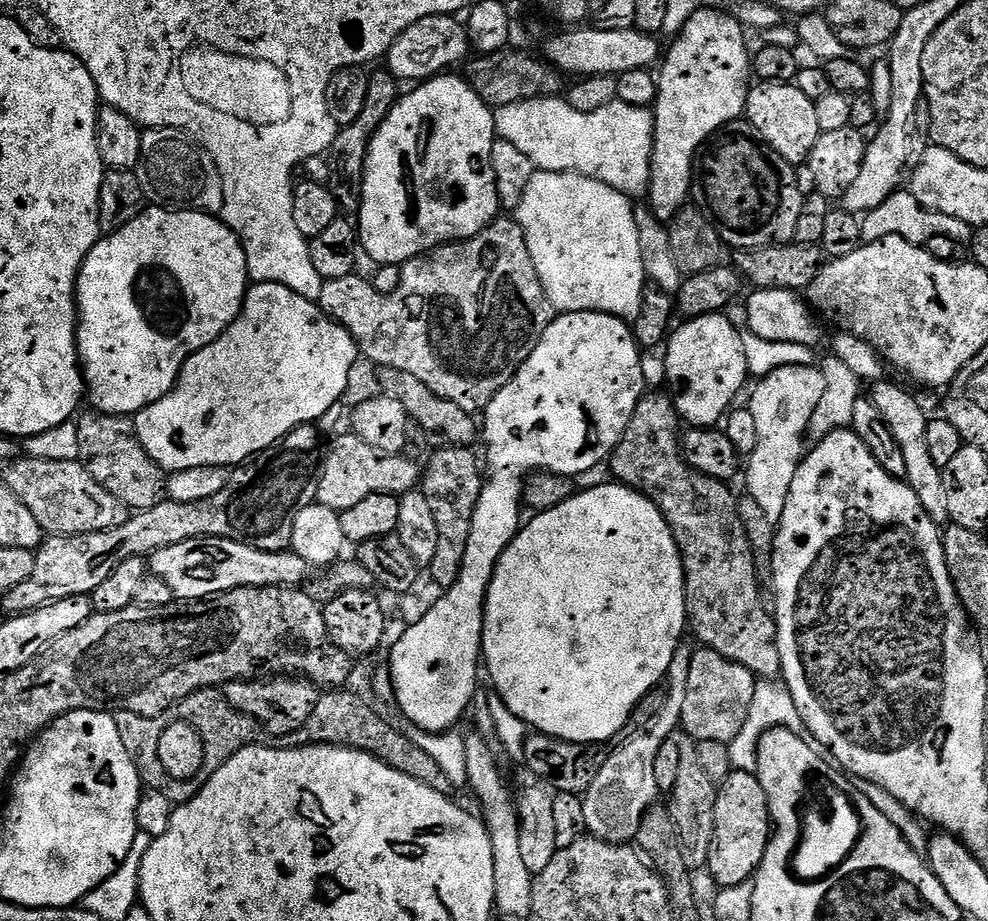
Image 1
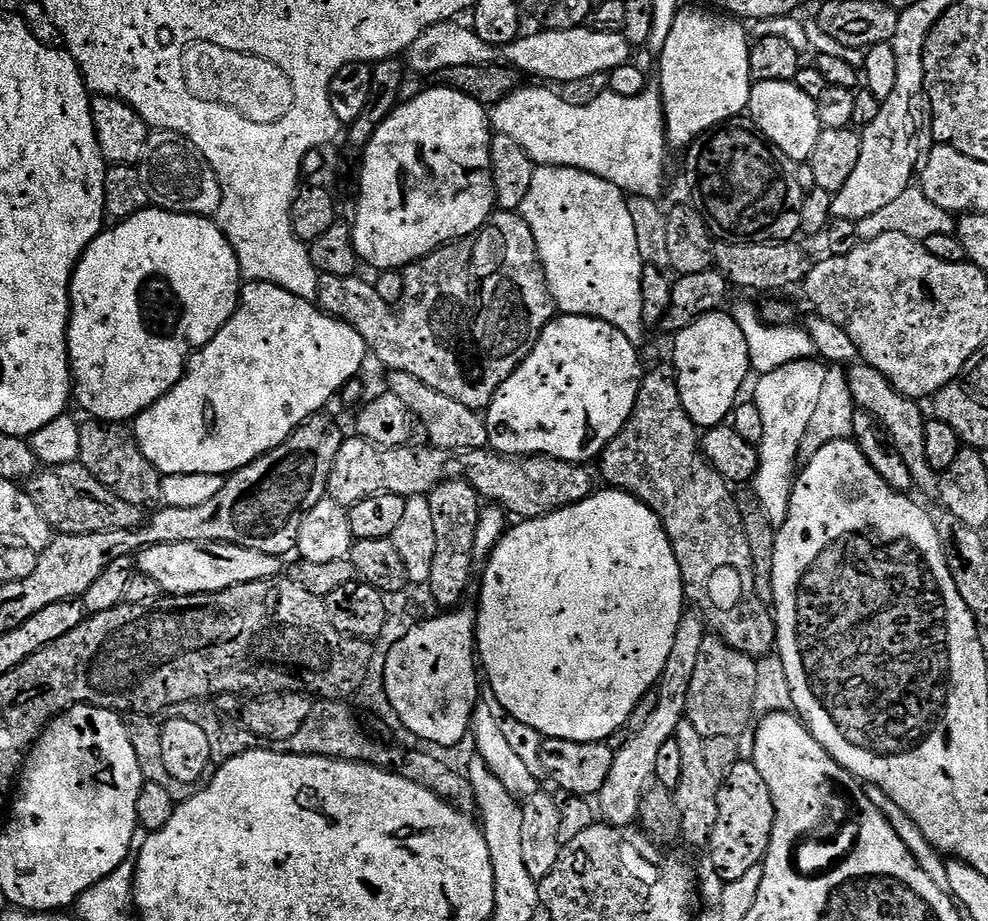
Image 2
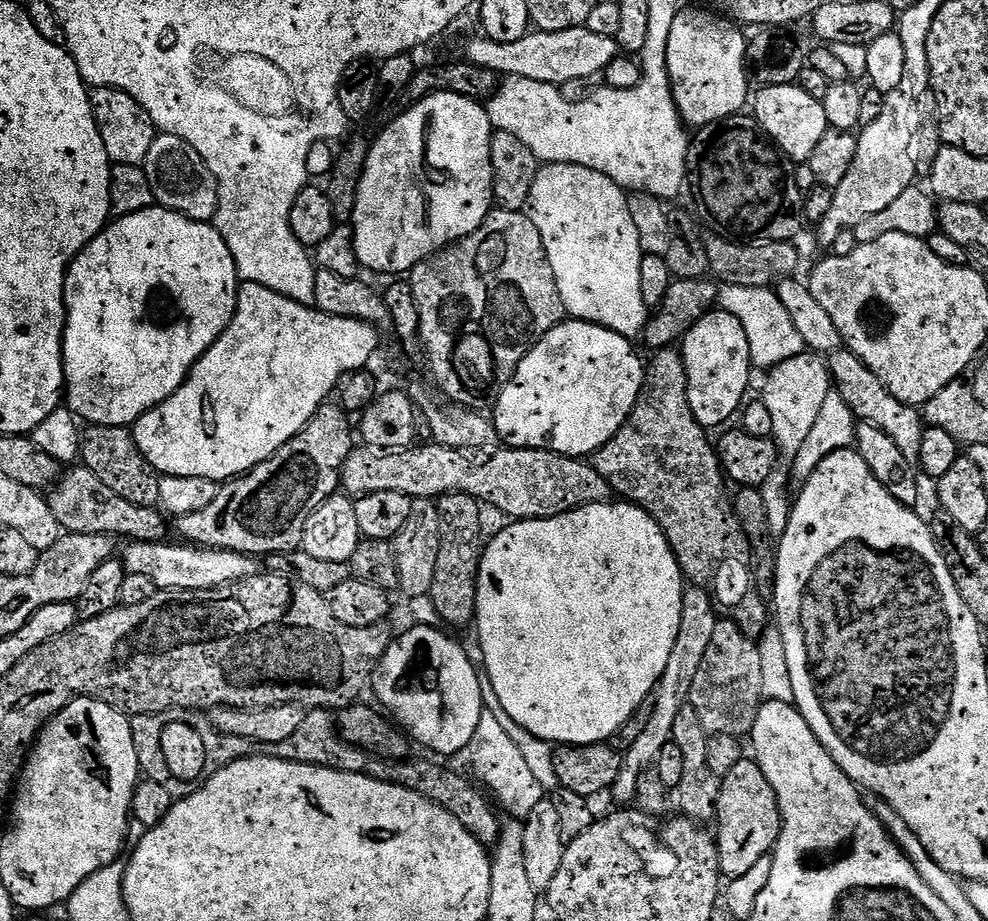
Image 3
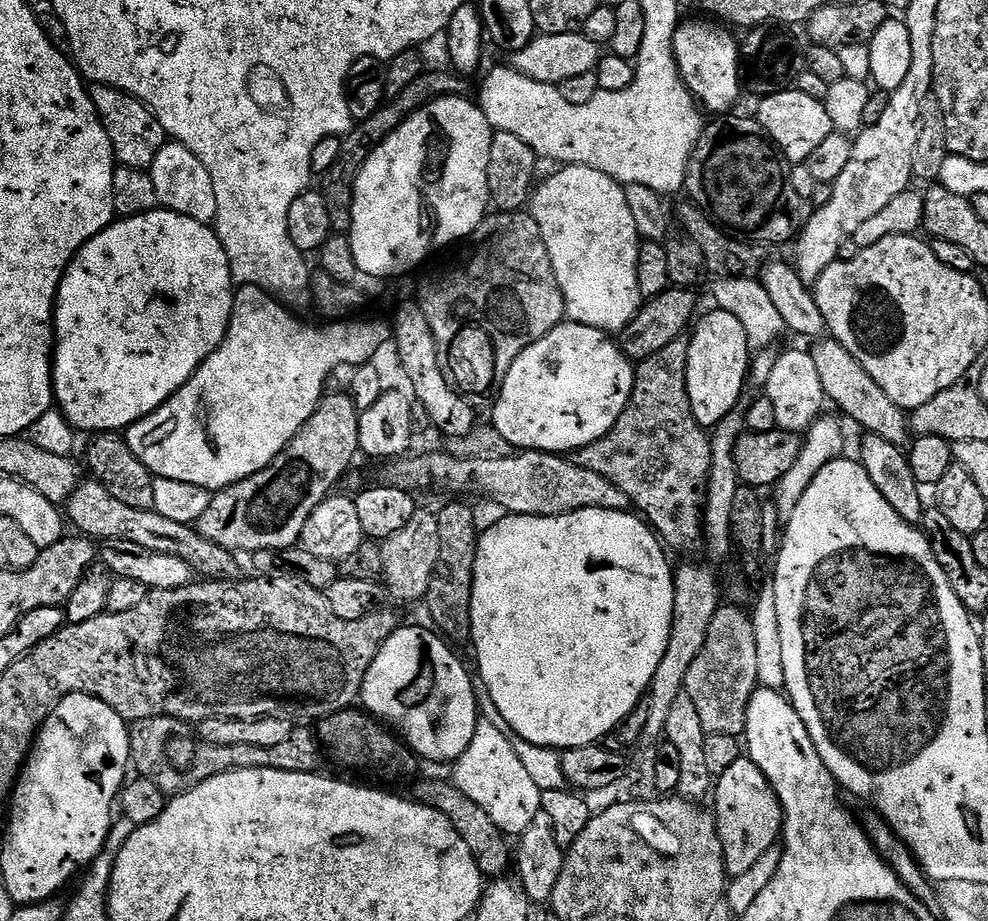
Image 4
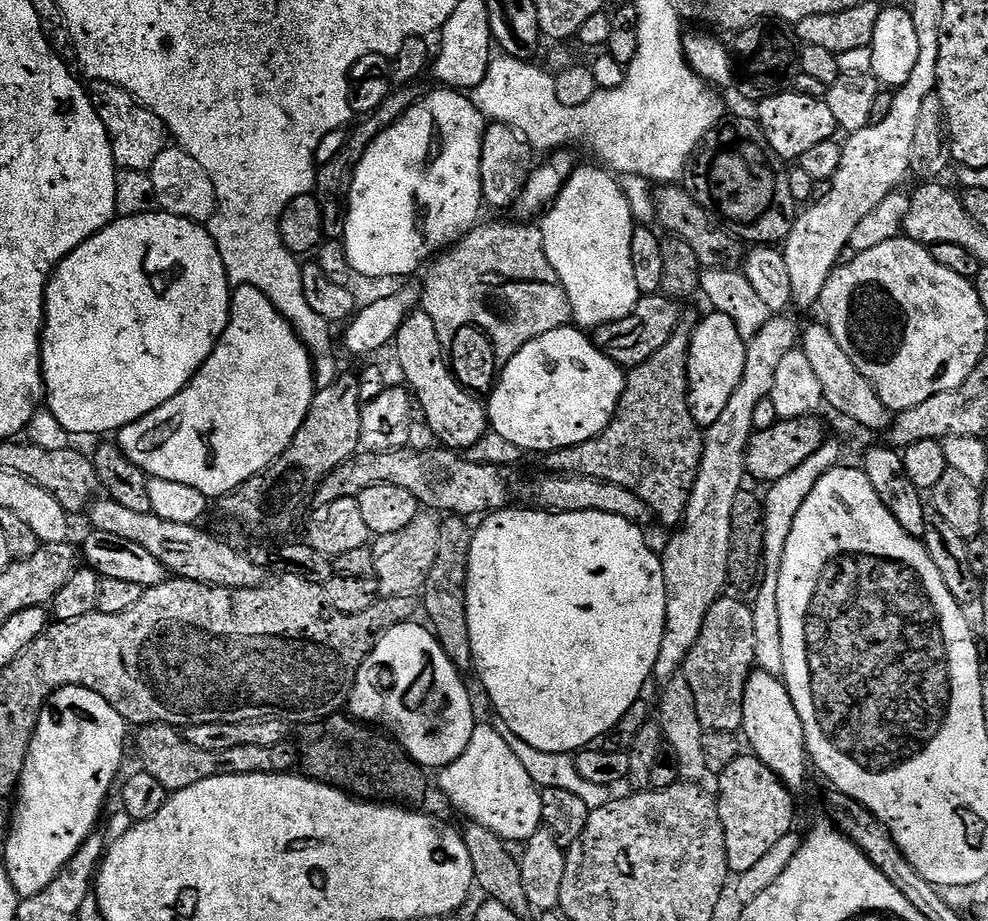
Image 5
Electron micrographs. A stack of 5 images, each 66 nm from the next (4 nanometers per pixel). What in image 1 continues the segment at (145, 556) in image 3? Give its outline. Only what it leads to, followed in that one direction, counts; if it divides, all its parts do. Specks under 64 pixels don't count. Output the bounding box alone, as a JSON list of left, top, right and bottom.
[150,536,310,602]

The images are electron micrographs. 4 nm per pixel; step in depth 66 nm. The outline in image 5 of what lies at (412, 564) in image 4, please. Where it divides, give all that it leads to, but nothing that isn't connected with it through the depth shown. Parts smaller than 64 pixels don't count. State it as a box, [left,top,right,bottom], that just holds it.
[371,510,441,598]

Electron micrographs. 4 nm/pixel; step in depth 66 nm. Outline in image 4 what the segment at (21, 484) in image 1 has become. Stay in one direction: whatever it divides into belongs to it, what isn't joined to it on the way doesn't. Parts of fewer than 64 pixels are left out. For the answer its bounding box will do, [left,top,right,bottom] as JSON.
[66,479,241,582]

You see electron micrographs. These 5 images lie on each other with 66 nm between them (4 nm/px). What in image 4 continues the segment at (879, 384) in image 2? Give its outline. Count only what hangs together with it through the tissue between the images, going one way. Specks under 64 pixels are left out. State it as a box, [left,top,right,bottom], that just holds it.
[811,338,910,445]

